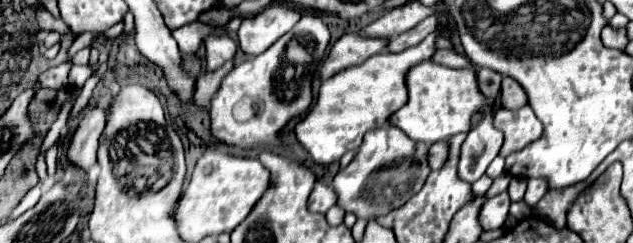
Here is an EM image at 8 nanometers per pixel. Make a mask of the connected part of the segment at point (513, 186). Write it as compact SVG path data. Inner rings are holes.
M513 177L513 179L510 182L510 185L507 189L509 197L512 202L520 201L523 199L523 192L525 192L527 188L527 183L521 177ZM522 182L522 183L521 183Z

